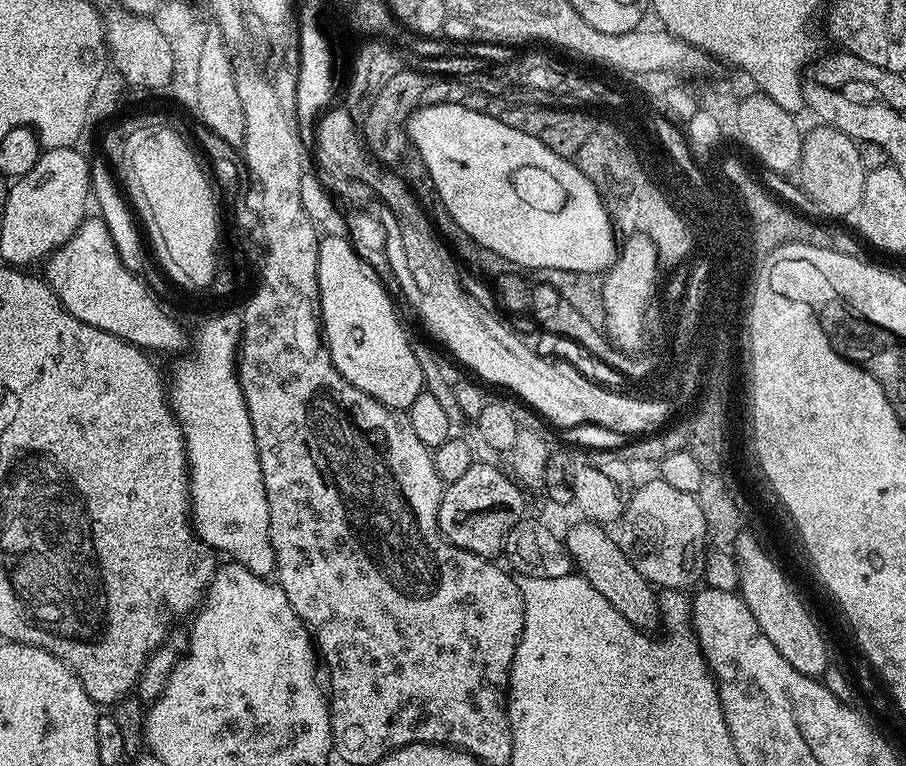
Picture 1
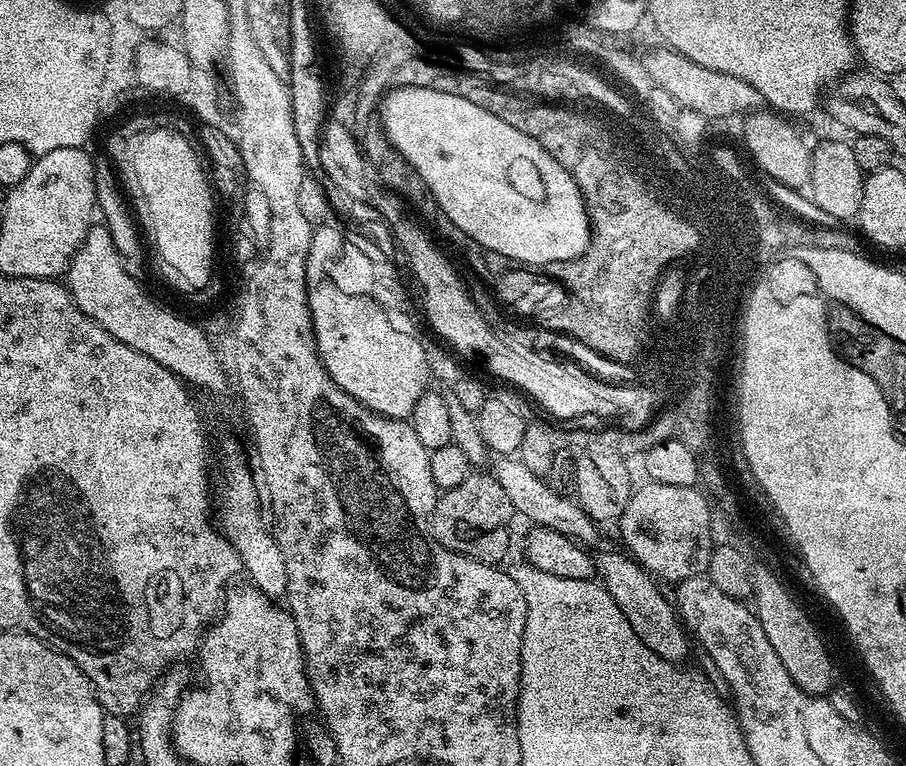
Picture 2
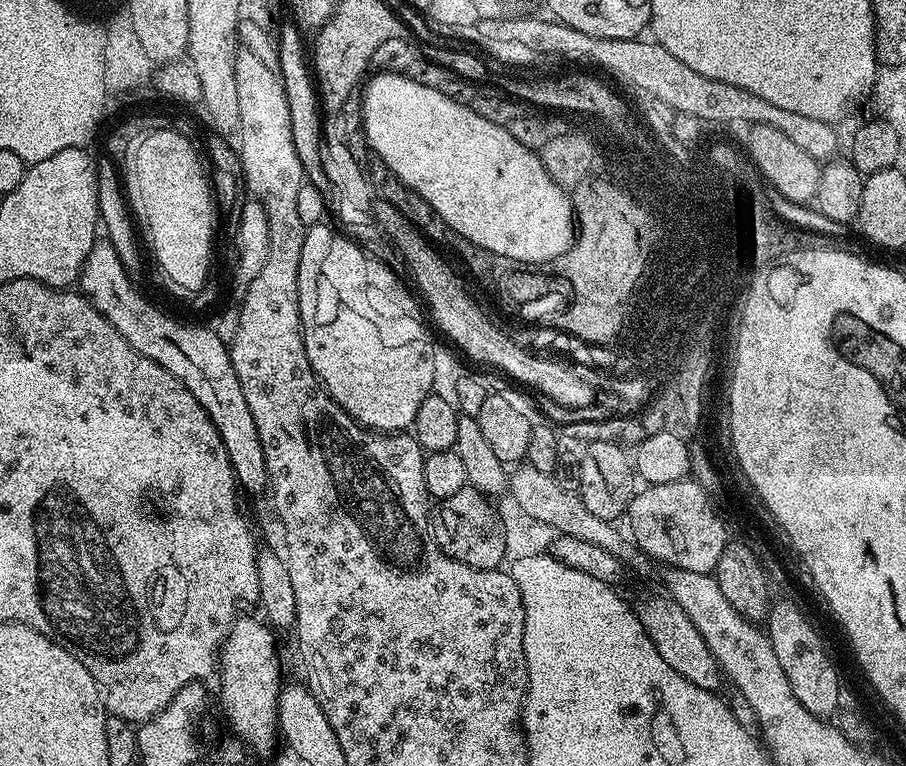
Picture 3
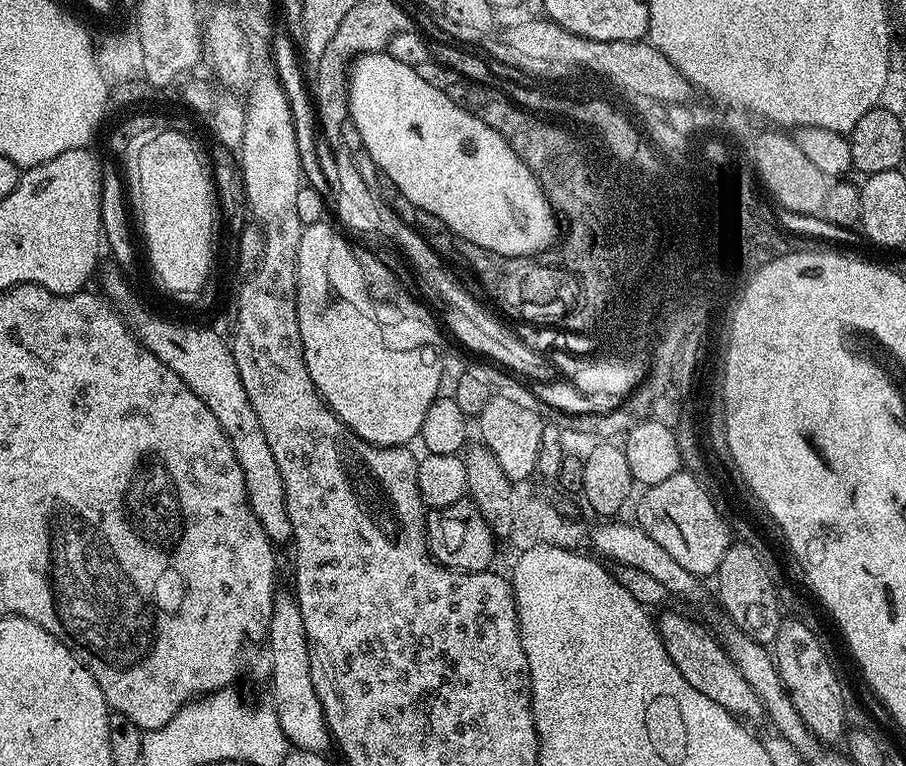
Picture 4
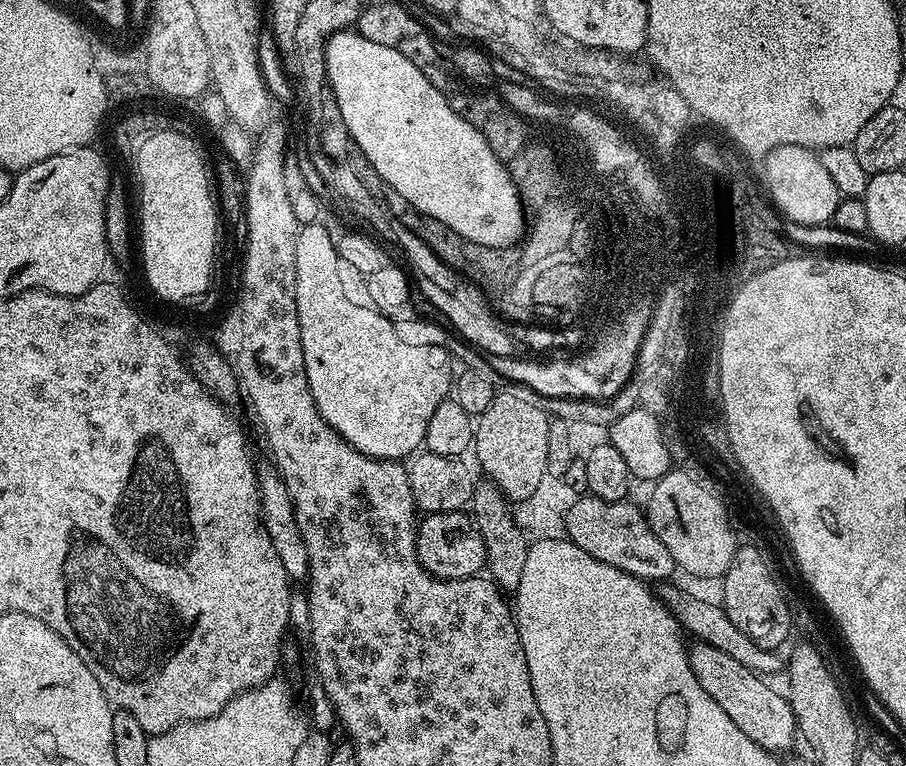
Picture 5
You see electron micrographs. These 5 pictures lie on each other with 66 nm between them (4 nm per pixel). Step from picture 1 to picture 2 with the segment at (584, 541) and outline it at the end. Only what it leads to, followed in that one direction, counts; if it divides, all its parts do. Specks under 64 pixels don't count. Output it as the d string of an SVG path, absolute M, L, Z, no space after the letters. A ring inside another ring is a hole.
M619 551L604 552L601 556L595 557L595 575L598 577L599 583L604 585L610 598L614 598L614 602L618 602L618 610L622 614L626 614L626 622L630 622L634 634L638 634L638 638L642 638L646 647L654 650L654 654L658 654L664 660L684 662L688 656L690 636L676 611L675 603L669 597L668 600L664 597L664 592L660 589L663 587L657 583L651 572L647 572L637 560L633 560L625 551Z

